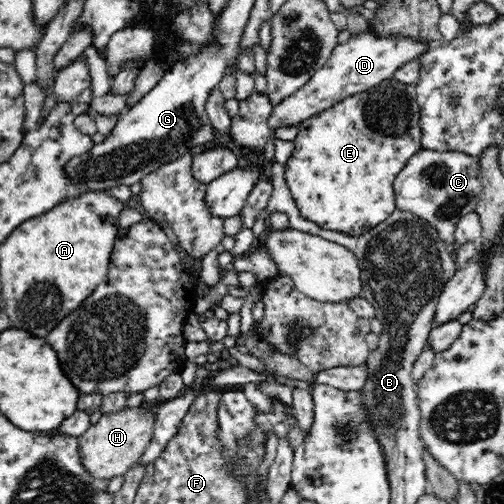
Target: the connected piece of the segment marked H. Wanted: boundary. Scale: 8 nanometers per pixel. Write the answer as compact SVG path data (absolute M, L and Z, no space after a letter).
M148 405L138 408L122 408L114 414L103 414L96 424L78 437L80 461L92 478L110 481L114 476L123 475L140 456L152 440L155 425L154 414L147 412Z

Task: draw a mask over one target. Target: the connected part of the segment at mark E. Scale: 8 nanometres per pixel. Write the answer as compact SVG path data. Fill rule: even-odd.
M386 79L360 94L336 102L332 108L298 125L294 149L285 162L285 181L298 210L320 228L348 236L362 236L384 222L396 208L394 180L411 156L423 148L420 107L415 85Z

